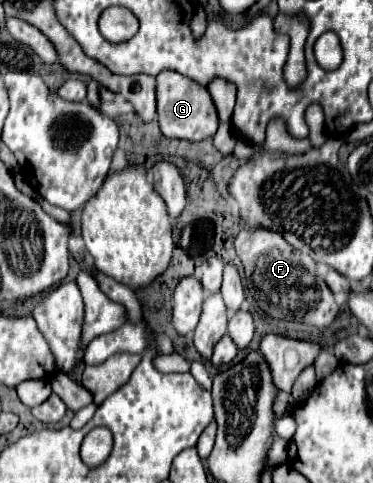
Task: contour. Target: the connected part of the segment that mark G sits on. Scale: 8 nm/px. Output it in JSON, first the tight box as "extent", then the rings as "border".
{"extent":[156,71,220,141],"border":[[[162,71],[156,77],[156,99],[158,99],[158,123],[166,137],[174,139],[190,139],[190,141],[202,141],[206,137],[212,137],[220,125],[218,111],[214,107],[214,101],[208,93],[208,89],[186,75],[180,75],[178,71]]]}

